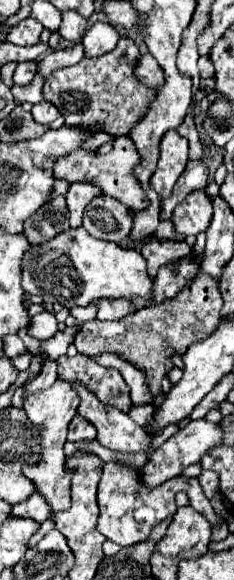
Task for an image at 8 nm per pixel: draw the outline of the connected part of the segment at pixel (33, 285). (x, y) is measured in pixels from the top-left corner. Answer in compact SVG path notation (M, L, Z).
M84 227L68 229L64 235L54 237L50 243L34 245L26 253L22 265L22 287L30 295L40 295L44 305L60 303L66 309L76 305L86 307L98 297L124 297L152 301L154 279L146 271L146 259L140 251L122 249L112 241L92 237Z

